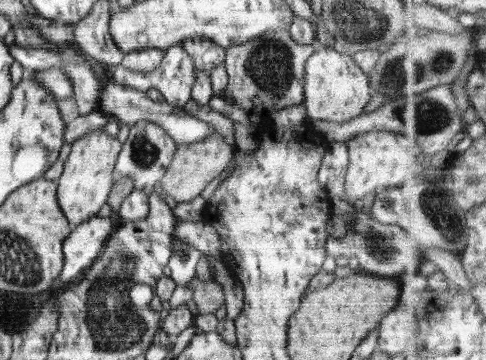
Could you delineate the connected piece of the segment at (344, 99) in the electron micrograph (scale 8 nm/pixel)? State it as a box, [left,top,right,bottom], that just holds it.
[303,47,372,123]

